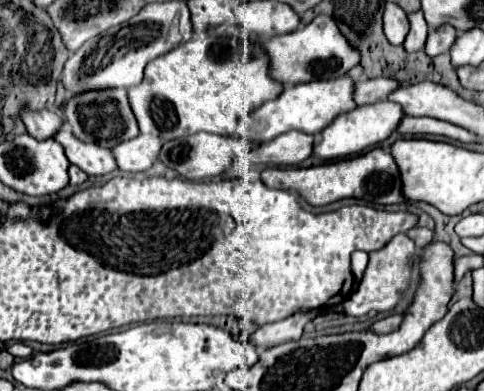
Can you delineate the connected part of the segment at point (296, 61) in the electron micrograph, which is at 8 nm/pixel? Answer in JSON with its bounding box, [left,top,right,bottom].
[259,17,361,83]

